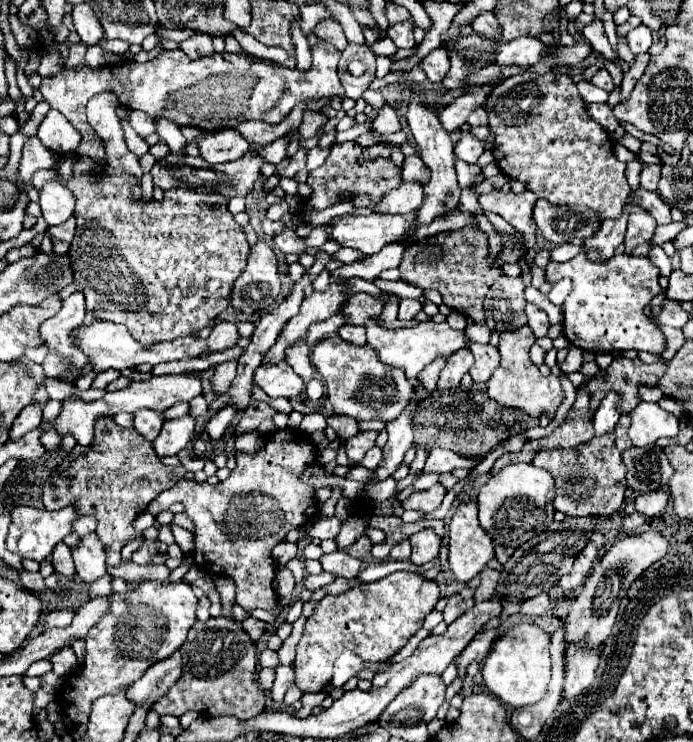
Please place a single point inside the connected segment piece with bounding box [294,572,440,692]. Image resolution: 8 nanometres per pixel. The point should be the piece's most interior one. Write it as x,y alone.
376,620

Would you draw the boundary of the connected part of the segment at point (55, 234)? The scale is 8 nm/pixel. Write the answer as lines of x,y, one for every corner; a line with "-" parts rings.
72,216
70,220
66,220
64,224
50,226
48,233
52,243
58,240
72,242
72,238
74,238
74,234
76,234
76,216

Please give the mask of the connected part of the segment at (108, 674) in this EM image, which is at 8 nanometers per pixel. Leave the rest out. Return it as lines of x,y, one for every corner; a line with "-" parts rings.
142,582
136,590
118,594
110,612
88,632
84,668
70,674
56,698
62,712
74,724
88,724
92,704
98,696
118,692
124,684
134,684
158,660
176,652
196,622
198,598
186,582

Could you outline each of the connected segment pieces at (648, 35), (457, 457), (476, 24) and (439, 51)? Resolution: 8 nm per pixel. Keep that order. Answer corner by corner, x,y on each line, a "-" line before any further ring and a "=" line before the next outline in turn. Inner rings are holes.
640,24
626,34
626,42
628,42
628,48
632,50
632,54
648,52
648,48
652,46
652,32
644,24
=
434,448
434,450
430,450
430,454
428,454
424,472
444,474
444,472
452,472
452,470
456,470
456,468
472,470
478,462
480,462
480,458
464,456
464,454
458,454
458,452
452,452
452,450
444,450
444,448
=
480,12
480,14
470,22
470,26
472,26
474,32
478,32
478,34
498,36
498,24
496,24
492,12
=
444,46
432,50
428,56
420,60
420,68
426,72
430,82
442,82
442,76
446,76
446,68
450,68
450,60
446,56

